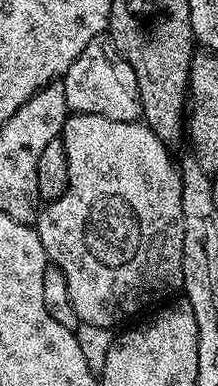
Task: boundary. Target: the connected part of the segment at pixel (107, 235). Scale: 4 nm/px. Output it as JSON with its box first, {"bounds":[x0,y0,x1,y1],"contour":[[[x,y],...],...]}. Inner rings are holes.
{"bounds":[37,112,183,329],"contour":[[[77,112],[68,115],[61,139],[65,146],[65,156],[69,158],[69,186],[61,198],[50,201],[40,211],[37,217],[37,227],[41,246],[45,246],[45,254],[48,261],[54,267],[65,274],[65,282],[69,282],[69,298],[73,302],[73,310],[77,310],[82,323],[91,323],[93,326],[114,329],[114,324],[127,320],[130,316],[138,314],[142,308],[163,300],[166,296],[177,293],[183,286],[183,211],[181,210],[181,178],[176,161],[171,161],[168,145],[164,144],[148,124],[130,120],[129,122],[117,122],[113,118],[105,118],[101,114],[85,114]]]}

